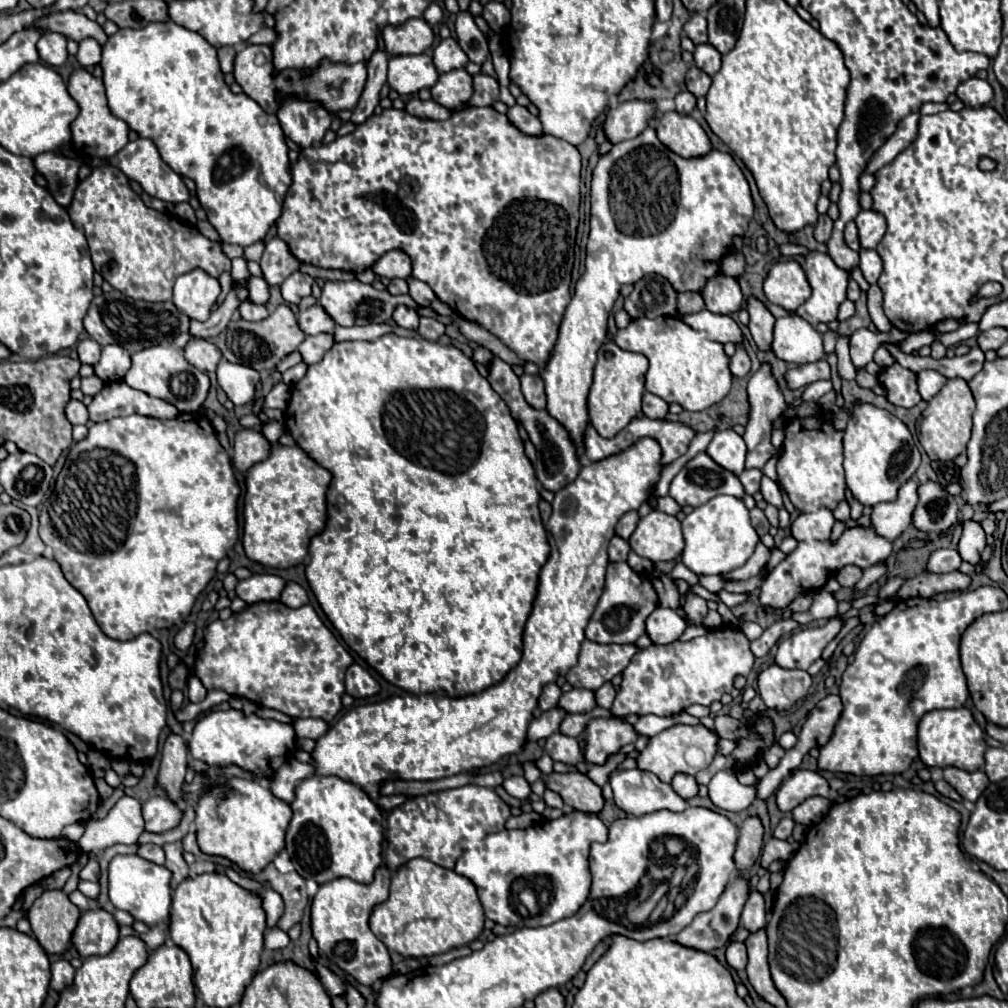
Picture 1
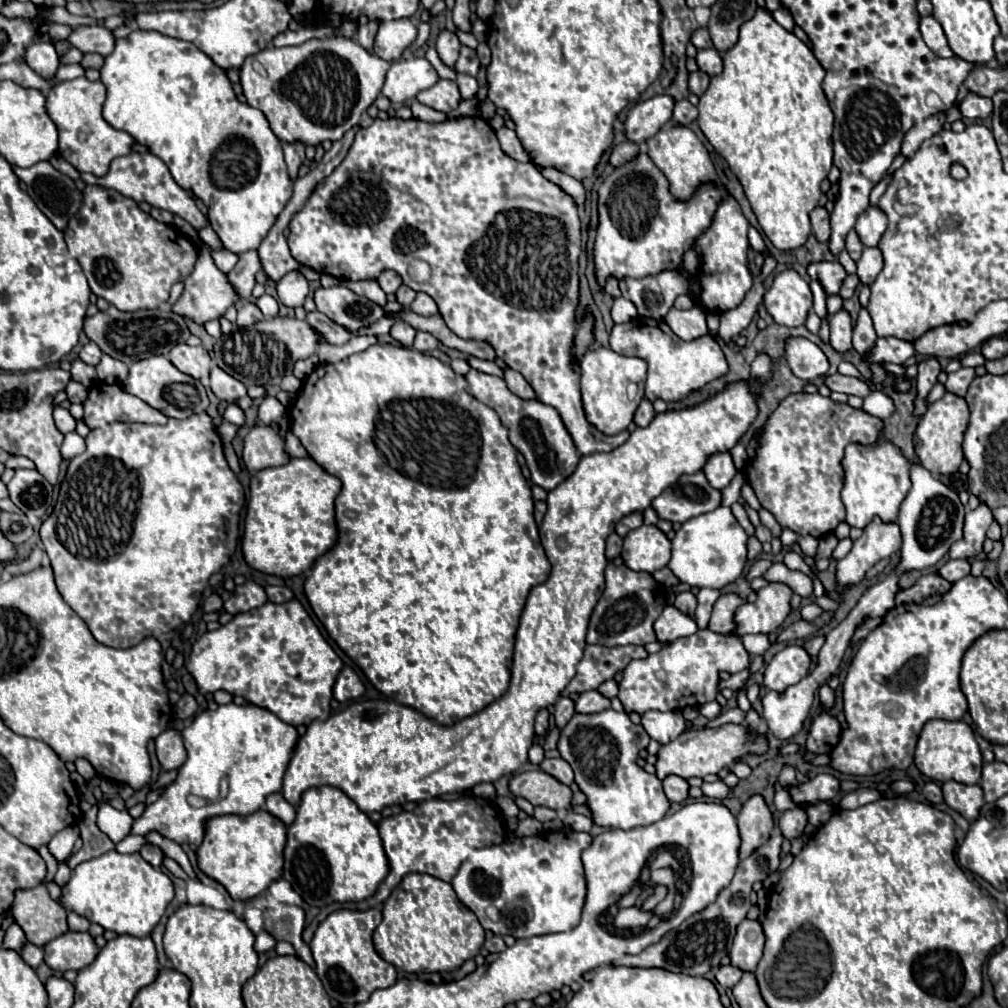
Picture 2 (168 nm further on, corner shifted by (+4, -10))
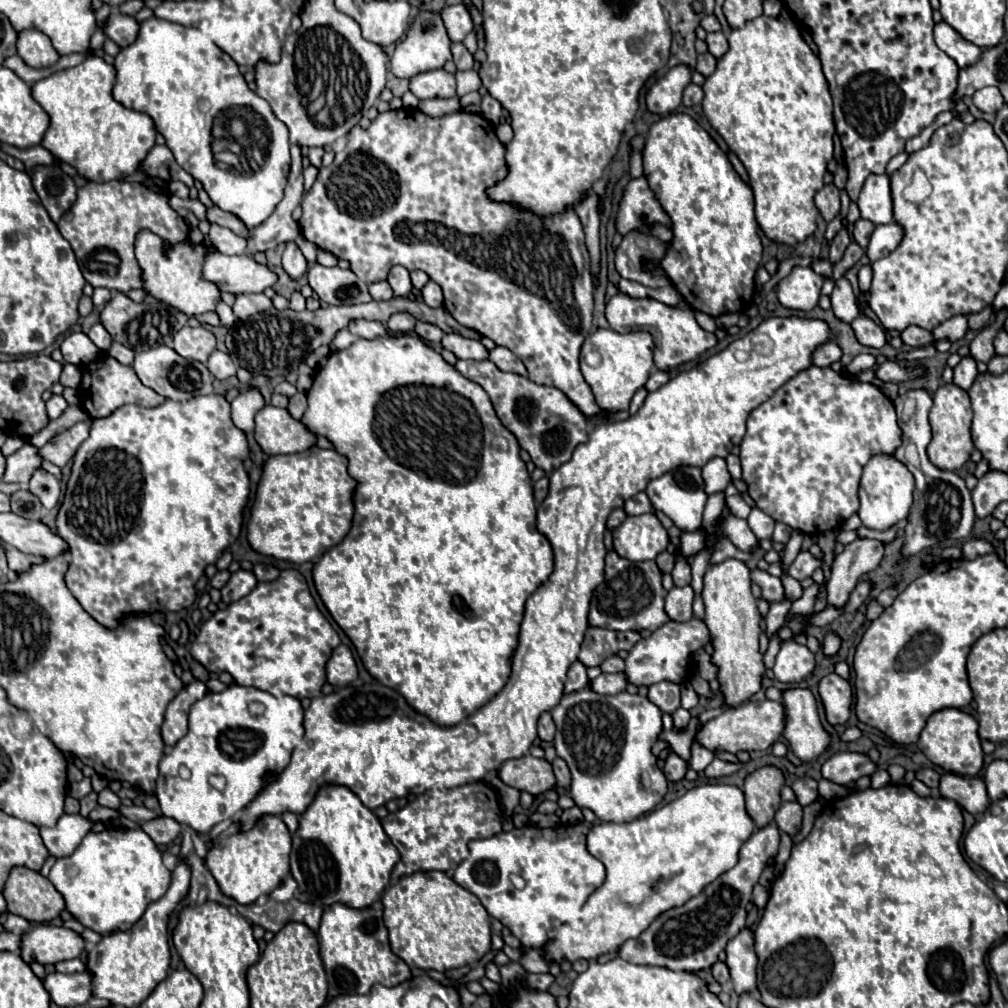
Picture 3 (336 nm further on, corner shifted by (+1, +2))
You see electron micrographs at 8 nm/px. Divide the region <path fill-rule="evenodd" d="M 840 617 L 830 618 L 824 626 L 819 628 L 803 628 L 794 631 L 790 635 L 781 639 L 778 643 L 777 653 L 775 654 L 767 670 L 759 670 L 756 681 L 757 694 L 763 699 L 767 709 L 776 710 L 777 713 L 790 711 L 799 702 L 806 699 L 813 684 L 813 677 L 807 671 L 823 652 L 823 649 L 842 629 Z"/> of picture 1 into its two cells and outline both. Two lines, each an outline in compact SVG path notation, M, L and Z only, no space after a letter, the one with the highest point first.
M840 617L830 618L819 628L803 628L781 639L772 662L780 668L807 671L823 652L823 649L842 629Z
M773 662L769 664L767 670L759 670L757 674L757 694L767 709L777 713L790 711L806 699L814 679L808 671L780 668Z

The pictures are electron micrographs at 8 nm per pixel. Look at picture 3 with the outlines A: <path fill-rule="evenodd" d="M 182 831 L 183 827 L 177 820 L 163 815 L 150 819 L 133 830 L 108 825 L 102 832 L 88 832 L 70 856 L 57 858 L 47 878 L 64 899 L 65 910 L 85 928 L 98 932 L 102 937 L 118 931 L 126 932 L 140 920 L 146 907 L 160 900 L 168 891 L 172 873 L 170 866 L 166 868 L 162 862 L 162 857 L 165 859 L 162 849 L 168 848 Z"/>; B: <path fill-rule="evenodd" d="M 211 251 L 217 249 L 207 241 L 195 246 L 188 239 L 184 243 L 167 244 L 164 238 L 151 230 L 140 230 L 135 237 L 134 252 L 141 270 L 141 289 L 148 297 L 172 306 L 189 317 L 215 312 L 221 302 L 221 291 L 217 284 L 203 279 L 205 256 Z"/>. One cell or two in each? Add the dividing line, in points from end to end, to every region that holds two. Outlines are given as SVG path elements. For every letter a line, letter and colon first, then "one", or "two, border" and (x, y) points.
A: two, border (140, 826), (150, 838), (162, 848)
B: one

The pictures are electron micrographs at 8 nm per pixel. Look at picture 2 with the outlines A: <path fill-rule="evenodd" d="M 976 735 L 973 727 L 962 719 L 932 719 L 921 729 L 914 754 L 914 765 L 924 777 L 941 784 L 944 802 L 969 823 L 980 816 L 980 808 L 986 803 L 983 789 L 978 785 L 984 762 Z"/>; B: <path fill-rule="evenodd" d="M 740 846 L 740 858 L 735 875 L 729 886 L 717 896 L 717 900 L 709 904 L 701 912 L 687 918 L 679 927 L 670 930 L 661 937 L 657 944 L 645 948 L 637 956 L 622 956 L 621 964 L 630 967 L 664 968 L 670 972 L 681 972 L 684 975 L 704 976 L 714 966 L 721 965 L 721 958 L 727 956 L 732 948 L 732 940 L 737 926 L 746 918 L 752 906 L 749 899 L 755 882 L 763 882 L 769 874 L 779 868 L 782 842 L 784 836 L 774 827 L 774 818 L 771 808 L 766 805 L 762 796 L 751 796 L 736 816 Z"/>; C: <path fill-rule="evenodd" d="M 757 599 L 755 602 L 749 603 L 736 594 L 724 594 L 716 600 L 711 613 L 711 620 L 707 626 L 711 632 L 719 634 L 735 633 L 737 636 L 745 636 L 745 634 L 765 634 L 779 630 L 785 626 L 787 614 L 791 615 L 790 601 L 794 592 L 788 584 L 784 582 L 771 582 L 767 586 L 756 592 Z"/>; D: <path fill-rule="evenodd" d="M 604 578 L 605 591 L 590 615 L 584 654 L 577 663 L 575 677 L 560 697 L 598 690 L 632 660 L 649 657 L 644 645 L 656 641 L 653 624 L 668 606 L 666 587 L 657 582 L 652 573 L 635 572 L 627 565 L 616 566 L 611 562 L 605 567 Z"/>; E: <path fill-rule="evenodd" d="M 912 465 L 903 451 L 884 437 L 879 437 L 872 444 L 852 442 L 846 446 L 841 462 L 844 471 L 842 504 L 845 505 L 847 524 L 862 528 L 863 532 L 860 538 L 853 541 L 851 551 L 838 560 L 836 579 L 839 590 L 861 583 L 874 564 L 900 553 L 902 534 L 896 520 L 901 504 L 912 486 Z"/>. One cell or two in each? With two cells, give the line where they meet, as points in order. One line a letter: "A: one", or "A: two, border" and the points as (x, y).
A: two, border (941, 784), (949, 779), (954, 779), (961, 783), (977, 784)
B: two, border (776, 829), (759, 847), (740, 860)
C: two, border (745, 600), (733, 613), (734, 632)
D: two, border (586, 645), (600, 644), (611, 647), (636, 644), (643, 646)
E: two, border (895, 521), (883, 522), (875, 517), (862, 528)

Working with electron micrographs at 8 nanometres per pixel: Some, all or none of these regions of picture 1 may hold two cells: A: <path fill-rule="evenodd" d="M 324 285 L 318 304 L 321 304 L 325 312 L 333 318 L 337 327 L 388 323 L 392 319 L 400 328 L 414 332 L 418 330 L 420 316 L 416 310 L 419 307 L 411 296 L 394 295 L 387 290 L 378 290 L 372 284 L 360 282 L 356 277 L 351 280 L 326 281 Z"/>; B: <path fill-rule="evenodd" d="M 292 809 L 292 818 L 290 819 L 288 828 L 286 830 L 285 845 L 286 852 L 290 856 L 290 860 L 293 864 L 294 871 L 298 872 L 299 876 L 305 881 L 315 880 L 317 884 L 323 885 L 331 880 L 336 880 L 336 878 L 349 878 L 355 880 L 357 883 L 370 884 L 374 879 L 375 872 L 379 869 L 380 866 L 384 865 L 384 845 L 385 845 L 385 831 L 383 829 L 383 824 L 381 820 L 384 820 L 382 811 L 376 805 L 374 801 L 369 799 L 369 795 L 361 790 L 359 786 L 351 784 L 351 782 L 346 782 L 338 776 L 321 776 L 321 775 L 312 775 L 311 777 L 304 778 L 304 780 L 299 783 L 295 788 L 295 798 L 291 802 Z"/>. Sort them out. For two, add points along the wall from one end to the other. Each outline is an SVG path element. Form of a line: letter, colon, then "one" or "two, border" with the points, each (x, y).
A: two, border (416, 309), (400, 304), (392, 312), (392, 318)
B: one

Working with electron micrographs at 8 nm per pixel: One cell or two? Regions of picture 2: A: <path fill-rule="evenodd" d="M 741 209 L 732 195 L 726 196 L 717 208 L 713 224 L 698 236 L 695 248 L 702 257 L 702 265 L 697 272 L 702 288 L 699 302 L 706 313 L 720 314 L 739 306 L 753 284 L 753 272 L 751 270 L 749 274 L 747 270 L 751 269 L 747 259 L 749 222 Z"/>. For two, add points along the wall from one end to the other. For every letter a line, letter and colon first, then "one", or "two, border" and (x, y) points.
A: one

